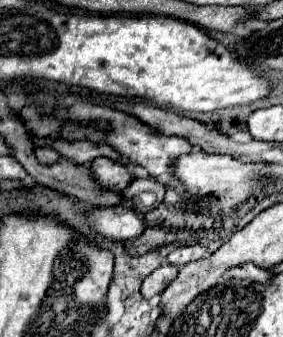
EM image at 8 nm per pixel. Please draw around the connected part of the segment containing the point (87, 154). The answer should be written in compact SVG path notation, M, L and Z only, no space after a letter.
M34 138L36 146L52 146L56 152L60 152L62 158L72 160L74 164L88 164L94 158L110 158L114 162L120 162L120 154L116 150L112 150L112 146L108 146L106 142L94 144L94 142L50 142L50 140L42 140L42 138Z

